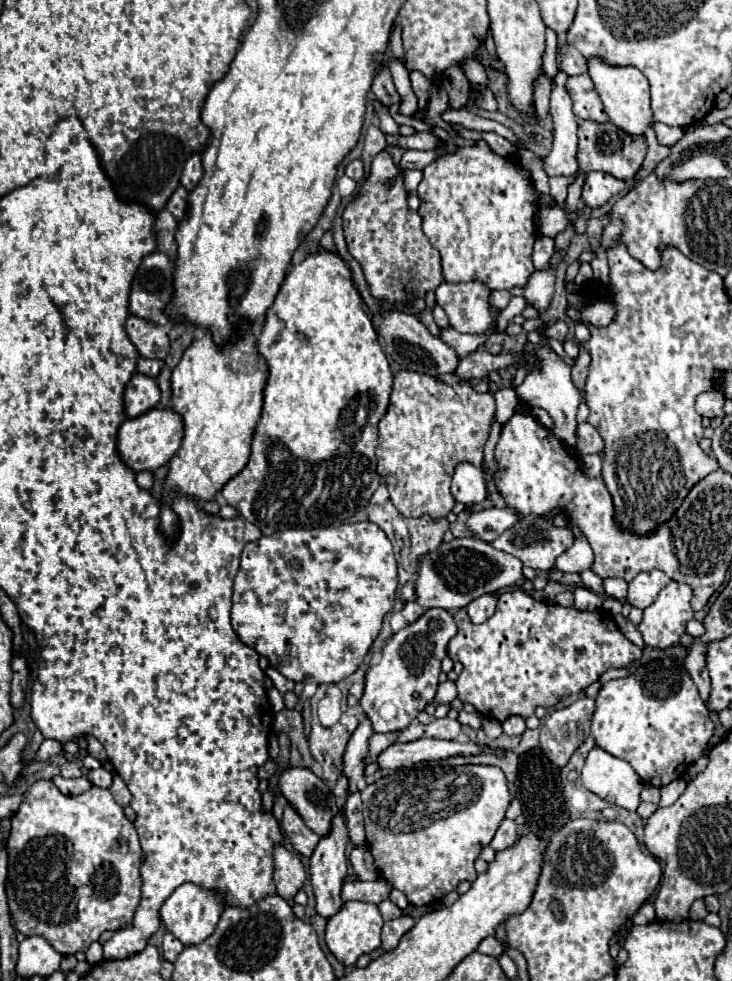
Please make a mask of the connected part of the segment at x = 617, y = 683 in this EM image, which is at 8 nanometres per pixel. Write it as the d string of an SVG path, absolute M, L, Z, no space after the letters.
M657 659L637 667L637 671L633 671L625 679L607 681L597 693L595 703L597 707L591 719L591 735L595 743L607 753L625 759L639 773L639 777L653 787L661 787L671 783L673 779L681 779L685 771L701 757L713 735L713 721L709 719L709 711L693 679L675 659Z

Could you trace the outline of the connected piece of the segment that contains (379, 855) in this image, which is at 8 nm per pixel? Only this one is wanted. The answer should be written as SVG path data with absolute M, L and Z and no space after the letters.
M423 765L423 767L411 767L411 769L399 769L397 773L389 775L389 777L381 777L377 779L375 783L367 785L363 791L361 791L361 799L363 799L363 817L365 817L365 831L367 831L367 845L371 849L371 855L375 859L375 865L377 865L377 871L399 891L405 893L407 901L415 907L421 907L421 905L431 905L435 901L441 901L449 891L453 891L461 881L475 881L477 877L477 871L473 867L479 851L489 845L489 841L493 839L497 827L501 825L501 821L505 819L505 811L511 803L511 791L509 791L509 785L507 785L507 779L503 775L503 771L499 767L493 767L493 765L457 765L457 767L449 767L449 765Z

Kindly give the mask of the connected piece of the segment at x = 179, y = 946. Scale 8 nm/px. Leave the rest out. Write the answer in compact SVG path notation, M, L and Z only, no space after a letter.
M165 933L163 935L163 947L161 947L161 951L163 951L163 957L173 963L177 959L177 955L183 951L183 943L177 937L173 937L171 933Z

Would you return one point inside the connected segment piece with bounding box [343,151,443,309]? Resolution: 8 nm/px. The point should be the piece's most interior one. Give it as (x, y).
(382, 233)

